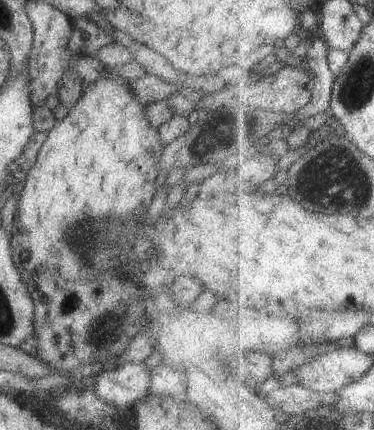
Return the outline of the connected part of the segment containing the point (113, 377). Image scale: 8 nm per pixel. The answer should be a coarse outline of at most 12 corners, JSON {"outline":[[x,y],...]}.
{"outline":[[144,362],[99,370],[93,391],[112,406],[150,394]]}

